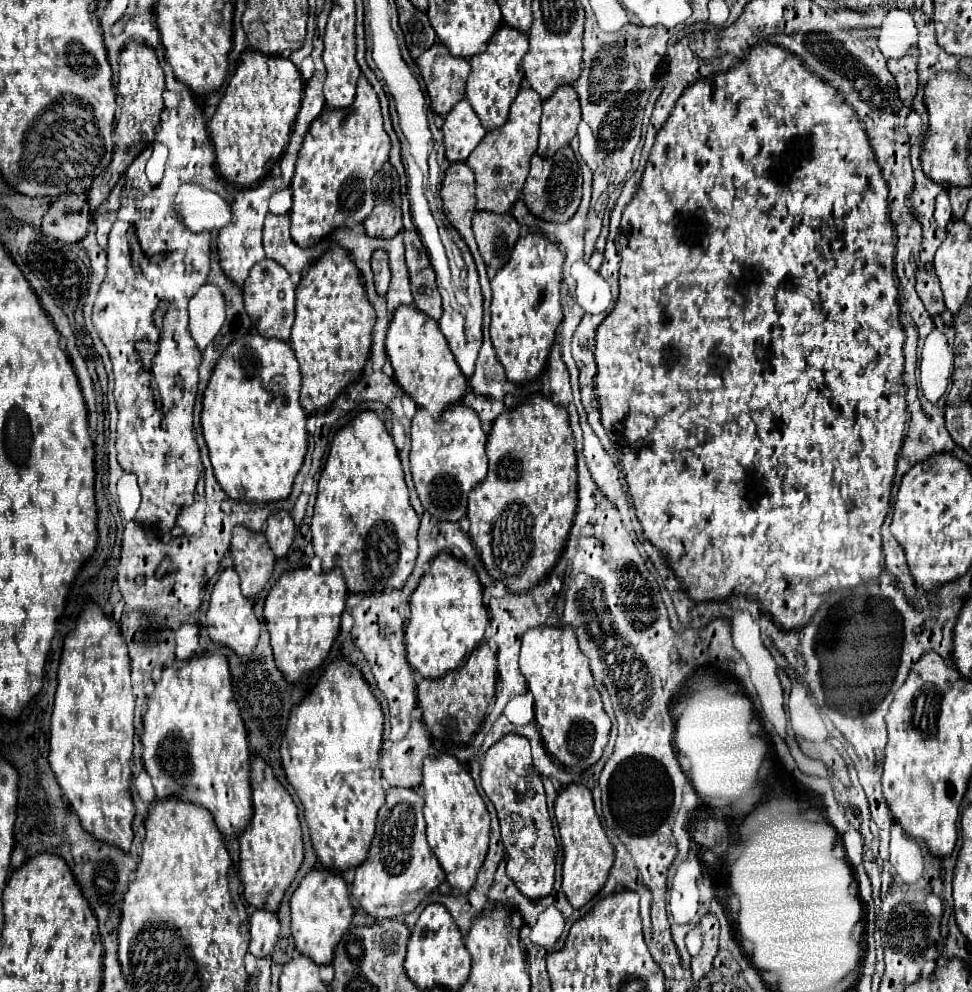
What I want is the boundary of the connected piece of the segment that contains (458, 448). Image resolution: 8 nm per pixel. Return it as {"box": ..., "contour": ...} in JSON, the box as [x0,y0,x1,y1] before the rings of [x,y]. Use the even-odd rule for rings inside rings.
{"box":[411,403,487,521],"contour":[[[457,403],[437,419],[417,409],[411,425],[411,471],[421,505],[439,521],[459,521],[467,513],[467,495],[487,475],[487,435],[473,409]]]}

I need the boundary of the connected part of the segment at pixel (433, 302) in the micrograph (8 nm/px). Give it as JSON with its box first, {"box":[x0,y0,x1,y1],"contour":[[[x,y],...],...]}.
{"box":[405,249,441,321],"contour":[[[405,249],[405,253],[407,253],[409,275],[411,275],[413,303],[419,311],[423,311],[425,315],[437,321],[441,317],[441,295],[435,285],[433,269],[427,269],[421,265],[419,249]]]}

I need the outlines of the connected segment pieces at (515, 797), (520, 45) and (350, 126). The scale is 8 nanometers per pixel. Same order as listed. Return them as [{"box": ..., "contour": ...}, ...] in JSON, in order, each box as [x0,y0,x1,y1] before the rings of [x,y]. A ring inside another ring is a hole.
[{"box":[481,733,557,901],"contour":[[[509,733],[485,753],[485,761],[481,765],[481,787],[493,803],[501,823],[501,839],[507,853],[507,875],[531,901],[551,895],[555,883],[557,841],[545,803],[543,783],[537,769],[533,769],[531,749],[525,737]]]},{"box":[467,25,529,131],"contour":[[[503,25],[491,39],[487,51],[479,53],[477,57],[471,57],[471,73],[467,79],[467,101],[471,103],[473,111],[477,113],[481,125],[485,131],[491,131],[495,127],[501,127],[507,121],[509,107],[515,101],[521,81],[523,81],[523,69],[521,61],[525,53],[529,51],[527,35]]]},{"box":[291,75,389,247],"contour":[[[365,75],[357,81],[355,103],[341,113],[325,113],[313,121],[299,151],[291,181],[291,237],[301,247],[313,247],[335,229],[351,229],[373,211],[371,179],[389,161],[389,137],[383,129],[381,107],[375,89]]]}]

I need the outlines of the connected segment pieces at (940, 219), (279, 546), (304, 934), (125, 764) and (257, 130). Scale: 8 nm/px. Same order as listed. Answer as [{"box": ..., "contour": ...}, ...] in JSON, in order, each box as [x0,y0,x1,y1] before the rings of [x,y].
[{"box":[935,189,953,229],"contour":[[[943,189],[943,191],[937,195],[937,201],[935,201],[935,221],[937,221],[937,225],[939,225],[941,229],[945,229],[951,219],[953,219],[953,215],[951,215],[949,193],[947,193],[947,189]]]},{"box":[265,511,295,557],"contour":[[[279,511],[279,513],[273,513],[269,519],[267,519],[267,527],[265,527],[265,537],[269,541],[269,547],[273,549],[275,557],[285,557],[291,543],[293,543],[293,537],[295,537],[295,523],[291,519],[291,515],[287,511]]]},{"box":[291,869,355,965],"contour":[[[313,869],[303,877],[291,897],[291,935],[295,939],[295,947],[317,965],[331,965],[333,949],[349,929],[353,915],[355,909],[351,905],[343,877],[327,869]]]},{"box":[49,603,135,853],"contour":[[[87,603],[85,611],[77,619],[75,631],[65,639],[59,685],[55,693],[55,707],[51,715],[51,749],[49,763],[55,779],[61,787],[63,799],[77,813],[83,829],[97,841],[121,847],[129,853],[133,841],[133,817],[135,805],[131,799],[131,755],[133,755],[133,709],[135,697],[131,693],[131,663],[127,655],[127,643],[117,623],[107,617],[97,605]]]},{"box":[209,51,303,189],"contour":[[[245,51],[235,69],[215,115],[209,121],[209,135],[215,147],[215,165],[219,175],[241,189],[253,187],[281,159],[295,117],[303,99],[303,81],[299,69],[285,57],[267,57]]]}]

